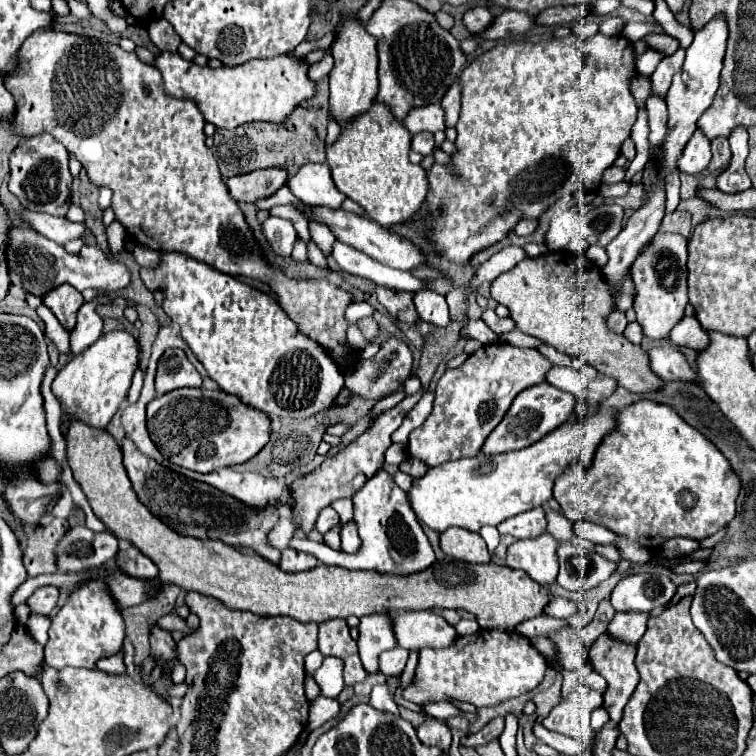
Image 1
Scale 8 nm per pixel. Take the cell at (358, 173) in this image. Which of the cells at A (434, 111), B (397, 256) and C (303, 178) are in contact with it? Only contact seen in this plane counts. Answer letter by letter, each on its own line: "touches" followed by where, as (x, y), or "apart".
A: touches (406, 129)
B: touches (379, 223)
C: touches (333, 180)

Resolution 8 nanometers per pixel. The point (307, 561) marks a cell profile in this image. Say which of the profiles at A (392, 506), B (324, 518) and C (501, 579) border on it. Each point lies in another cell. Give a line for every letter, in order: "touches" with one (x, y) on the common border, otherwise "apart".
A: touches (305, 552)
B: apart
C: touches (296, 572)

